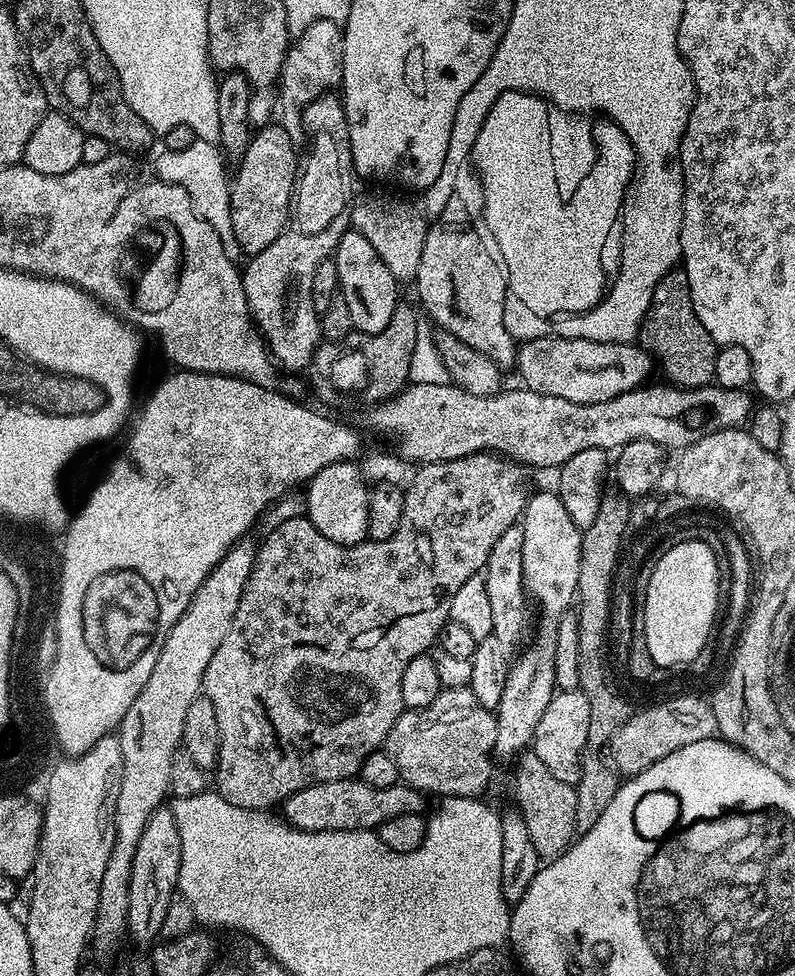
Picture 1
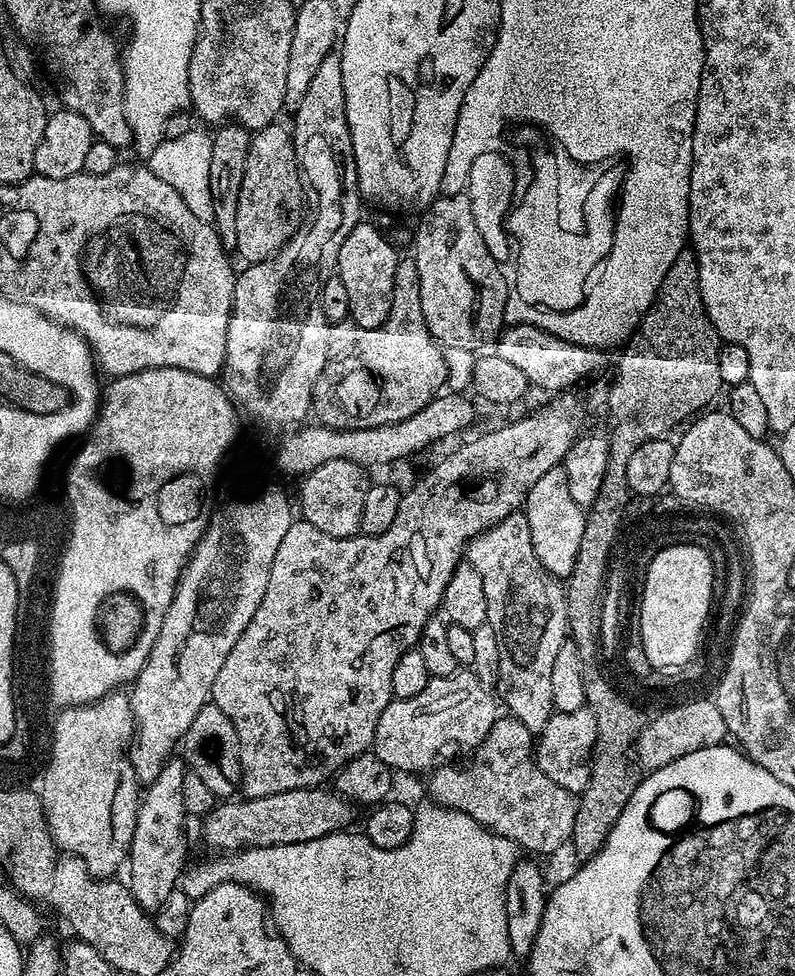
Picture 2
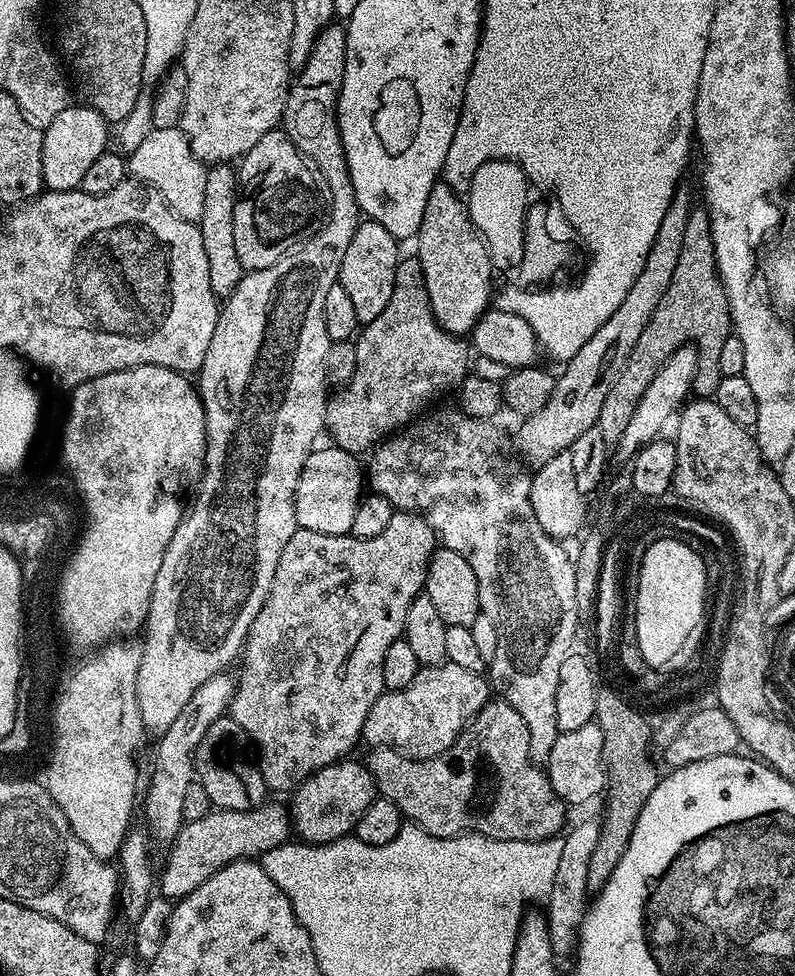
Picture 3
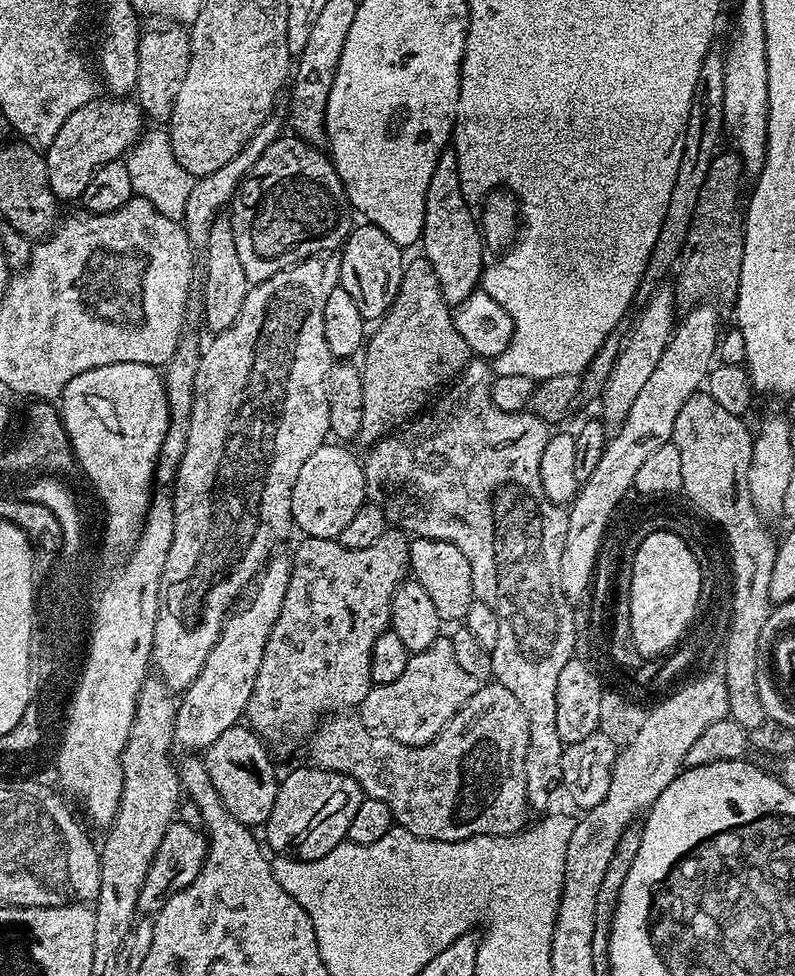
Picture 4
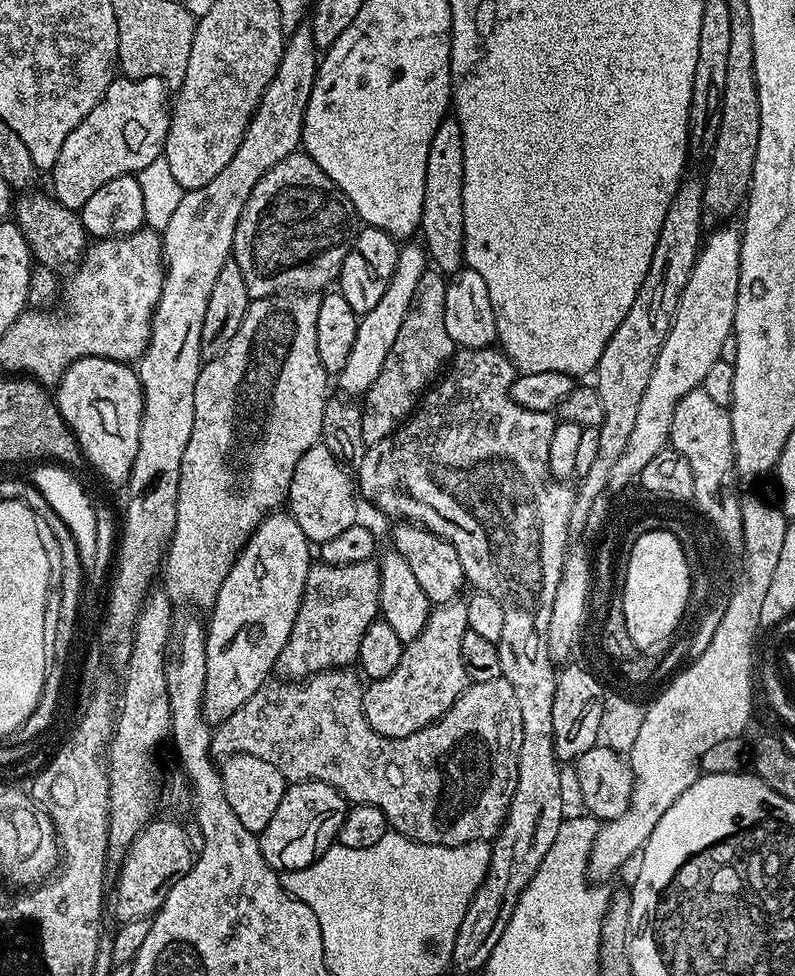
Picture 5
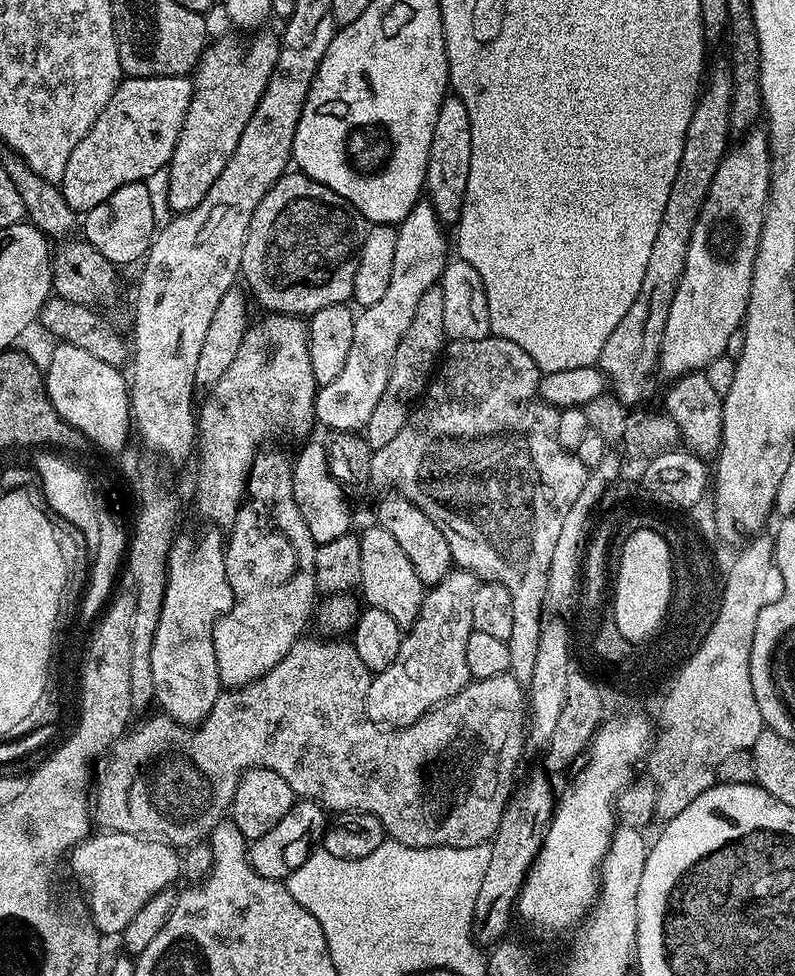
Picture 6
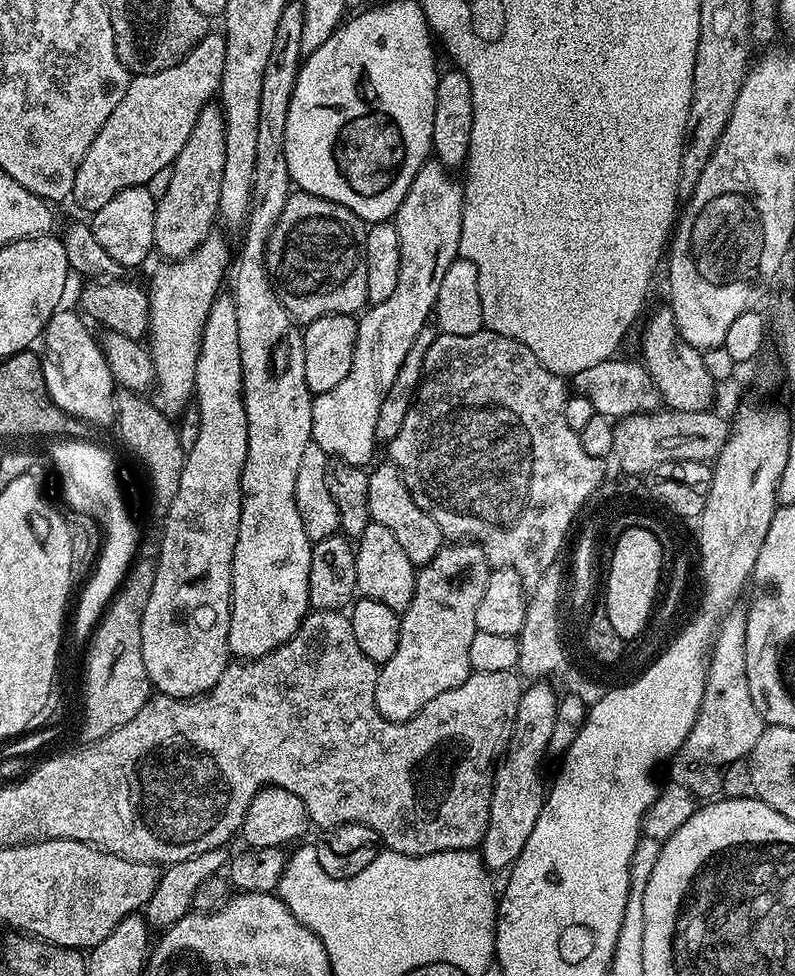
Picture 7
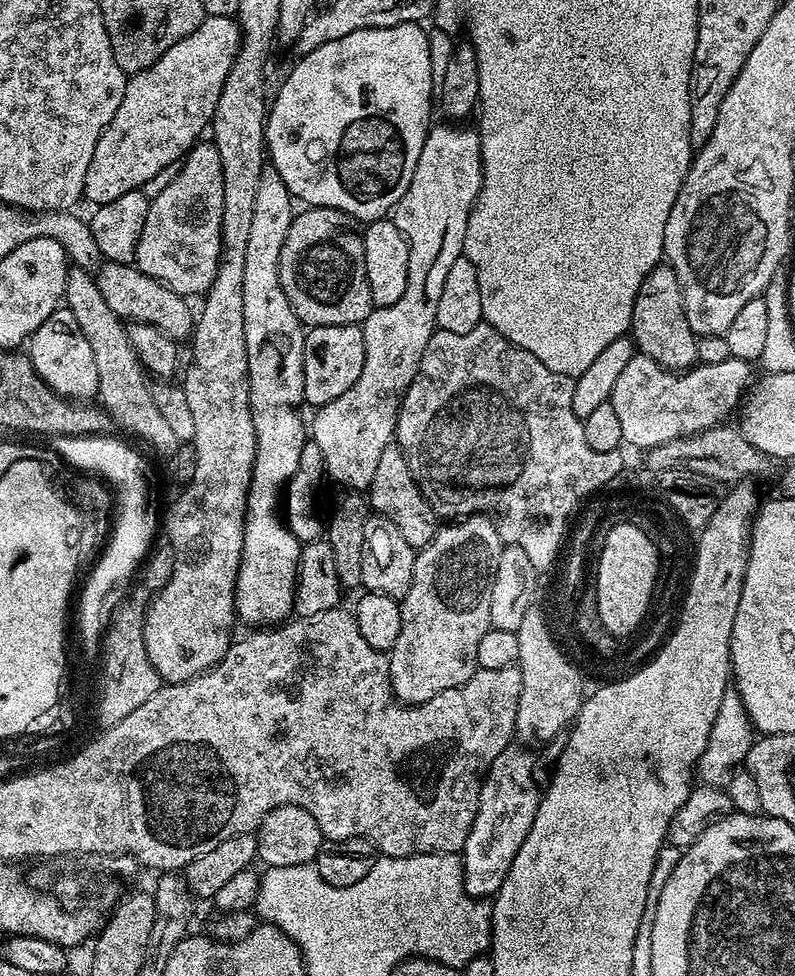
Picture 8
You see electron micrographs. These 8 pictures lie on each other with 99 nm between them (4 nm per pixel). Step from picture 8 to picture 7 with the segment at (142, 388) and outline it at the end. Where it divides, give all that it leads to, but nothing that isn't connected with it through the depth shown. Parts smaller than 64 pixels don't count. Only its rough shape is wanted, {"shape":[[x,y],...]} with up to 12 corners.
{"shape":[[121,391],[114,428],[144,463],[163,518],[186,455],[151,399]]}

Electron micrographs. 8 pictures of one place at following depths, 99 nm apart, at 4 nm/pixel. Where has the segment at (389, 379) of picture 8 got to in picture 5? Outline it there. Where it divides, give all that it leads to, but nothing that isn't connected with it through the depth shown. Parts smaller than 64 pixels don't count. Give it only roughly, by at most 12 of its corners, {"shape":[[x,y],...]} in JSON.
{"shape":[[400,248],[390,286],[360,316],[358,338],[338,374],[360,398],[382,374],[386,354],[414,308],[430,257]]}

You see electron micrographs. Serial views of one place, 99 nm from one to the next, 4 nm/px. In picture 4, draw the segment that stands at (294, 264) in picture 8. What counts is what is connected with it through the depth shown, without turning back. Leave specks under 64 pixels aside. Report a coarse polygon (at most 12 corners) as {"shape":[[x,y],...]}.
{"shape":[[281,134],[230,205],[249,285],[343,245],[331,159]]}

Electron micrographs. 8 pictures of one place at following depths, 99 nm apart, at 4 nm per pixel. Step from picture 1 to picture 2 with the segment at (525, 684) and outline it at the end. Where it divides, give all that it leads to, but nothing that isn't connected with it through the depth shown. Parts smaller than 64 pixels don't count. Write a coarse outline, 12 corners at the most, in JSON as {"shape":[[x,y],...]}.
{"shape":[[563,467],[530,486],[523,514],[547,572],[575,570],[585,509]]}

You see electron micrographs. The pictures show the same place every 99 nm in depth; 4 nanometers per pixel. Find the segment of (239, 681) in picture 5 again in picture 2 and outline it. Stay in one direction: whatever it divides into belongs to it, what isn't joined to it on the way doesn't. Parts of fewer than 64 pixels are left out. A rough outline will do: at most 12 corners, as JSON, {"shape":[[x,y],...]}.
{"shape":[[186,764],[143,789],[126,861],[149,914],[189,863]]}

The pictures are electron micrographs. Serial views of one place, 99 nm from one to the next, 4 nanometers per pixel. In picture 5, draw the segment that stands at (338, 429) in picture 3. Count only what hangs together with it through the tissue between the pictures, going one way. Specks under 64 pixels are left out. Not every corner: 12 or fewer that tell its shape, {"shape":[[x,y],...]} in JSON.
{"shape":[[429,268],[362,397],[365,445],[413,415],[455,355],[447,279]]}

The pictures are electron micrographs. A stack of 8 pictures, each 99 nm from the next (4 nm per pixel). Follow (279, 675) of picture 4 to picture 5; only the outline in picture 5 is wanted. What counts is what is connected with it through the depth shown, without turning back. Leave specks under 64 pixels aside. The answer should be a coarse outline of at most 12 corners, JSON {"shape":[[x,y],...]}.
{"shape":[[313,563],[275,675],[355,665],[380,565]]}

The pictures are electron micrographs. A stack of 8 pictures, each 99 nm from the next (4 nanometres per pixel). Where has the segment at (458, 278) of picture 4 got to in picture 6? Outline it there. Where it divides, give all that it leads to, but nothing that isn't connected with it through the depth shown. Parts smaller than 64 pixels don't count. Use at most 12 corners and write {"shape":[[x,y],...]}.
{"shape":[[449,94],[424,179],[445,226],[460,221],[470,178],[470,113]]}

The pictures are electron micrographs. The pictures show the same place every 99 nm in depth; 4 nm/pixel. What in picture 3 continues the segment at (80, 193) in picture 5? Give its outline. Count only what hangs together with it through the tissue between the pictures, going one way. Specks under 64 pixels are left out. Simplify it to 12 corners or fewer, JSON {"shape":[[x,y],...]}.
{"shape":[[69,106],[44,129],[49,192],[79,188],[109,147],[110,125]]}

